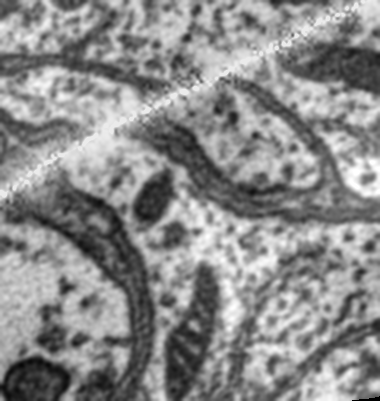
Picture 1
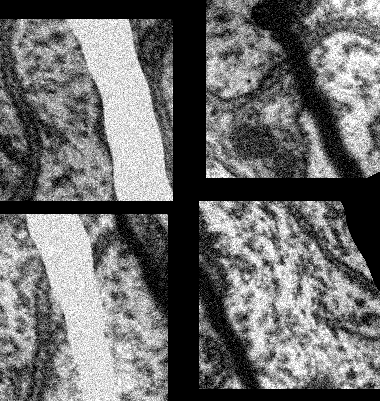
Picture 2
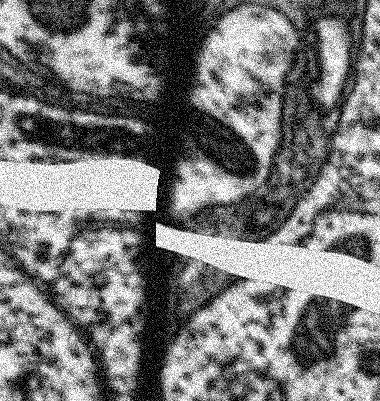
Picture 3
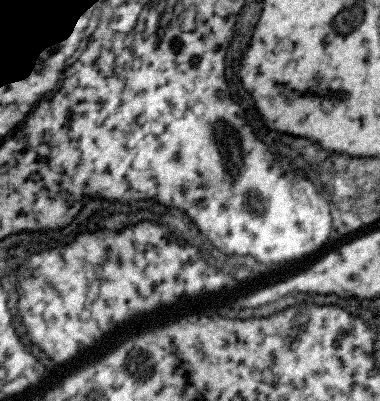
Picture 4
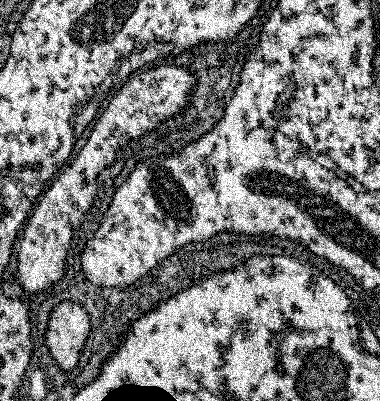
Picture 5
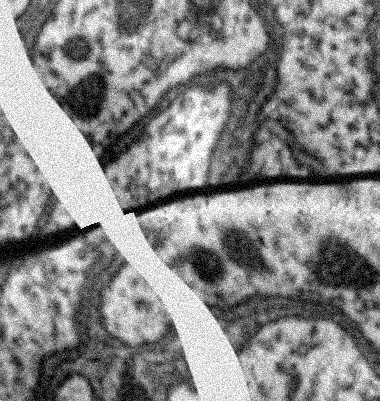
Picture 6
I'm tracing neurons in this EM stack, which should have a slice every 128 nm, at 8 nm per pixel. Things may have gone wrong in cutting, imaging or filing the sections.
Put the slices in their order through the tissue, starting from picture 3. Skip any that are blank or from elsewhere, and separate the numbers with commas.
3, 5, 1, 6, 2, 4

